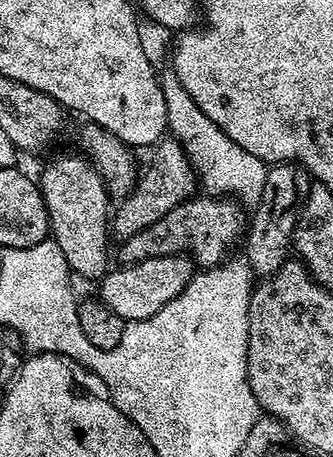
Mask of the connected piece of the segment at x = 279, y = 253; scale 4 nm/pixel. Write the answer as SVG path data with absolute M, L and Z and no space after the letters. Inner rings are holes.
M290 163L273 164L267 173L266 186L254 203L254 213L243 238L244 253L248 265L257 278L263 279L280 270L289 260L292 249L292 235L296 227L300 193L305 192L310 179L304 170ZM248 231L248 233L247 233Z

